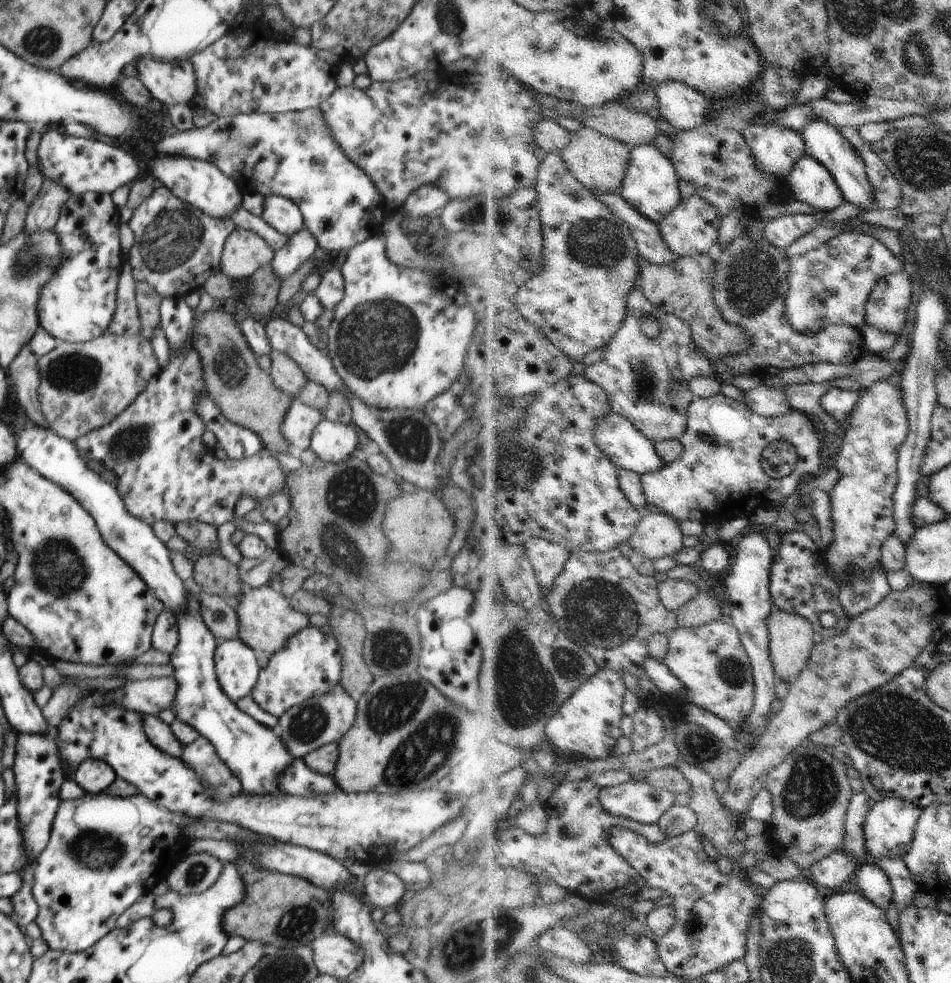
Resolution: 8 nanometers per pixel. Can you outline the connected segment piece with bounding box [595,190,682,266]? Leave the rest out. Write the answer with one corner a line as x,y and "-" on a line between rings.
595,190
595,192
602,202
606,202
616,214
620,214
628,222
628,226
632,228
632,232
639,242
641,255
649,263
658,266
672,266
674,262
682,260
682,256
676,254
676,250
672,250
666,244
661,226
658,226
654,220
650,220
648,216
644,216
637,206
632,206
624,198
623,193
604,194
600,190

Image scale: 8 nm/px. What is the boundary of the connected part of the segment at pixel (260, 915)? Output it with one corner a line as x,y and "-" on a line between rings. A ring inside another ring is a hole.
245,869
242,873
246,898
238,906
224,912
222,926
231,937
240,934
246,941
264,940
277,947
299,947
309,945
314,938
320,938
331,930
332,906
330,893
302,878
284,876
274,870

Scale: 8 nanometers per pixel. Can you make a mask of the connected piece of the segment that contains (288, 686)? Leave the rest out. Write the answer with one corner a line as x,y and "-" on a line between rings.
310,625
288,638
284,648
280,648
276,654
269,655
268,664
260,669
250,695
264,712
280,718
296,704
302,704
312,696
322,697
322,694
332,692
334,686
340,683
340,674
342,653
334,635
324,634
318,627

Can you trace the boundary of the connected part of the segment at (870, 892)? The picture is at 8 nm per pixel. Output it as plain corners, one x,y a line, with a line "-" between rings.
878,862
863,865
854,877
852,887
868,900
884,907
884,910
895,904
896,892
892,879

